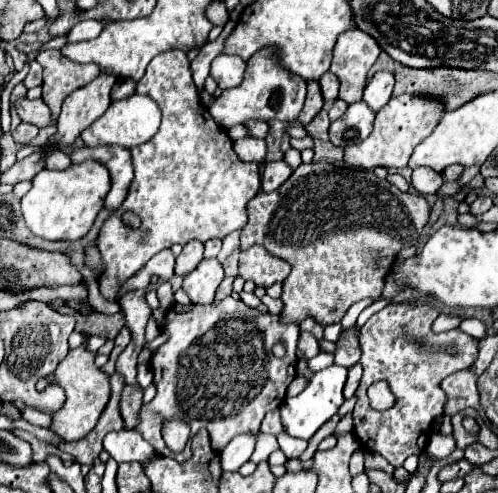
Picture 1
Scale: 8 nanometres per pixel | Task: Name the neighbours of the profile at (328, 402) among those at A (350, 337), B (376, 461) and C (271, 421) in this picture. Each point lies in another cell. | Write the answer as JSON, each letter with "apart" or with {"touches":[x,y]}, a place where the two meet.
{"A":{"touches":[340,364]},"B":"apart","C":{"touches":[281,420]}}

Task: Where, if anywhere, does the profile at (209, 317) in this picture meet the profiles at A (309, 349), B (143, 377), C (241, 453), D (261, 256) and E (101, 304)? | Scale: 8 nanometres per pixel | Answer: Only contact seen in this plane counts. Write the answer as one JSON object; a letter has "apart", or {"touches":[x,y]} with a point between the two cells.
{"A":{"touches":[297,345]},"B":{"touches":[152,372]},"C":{"touches":[236,436]},"D":"apart","E":"apart"}

